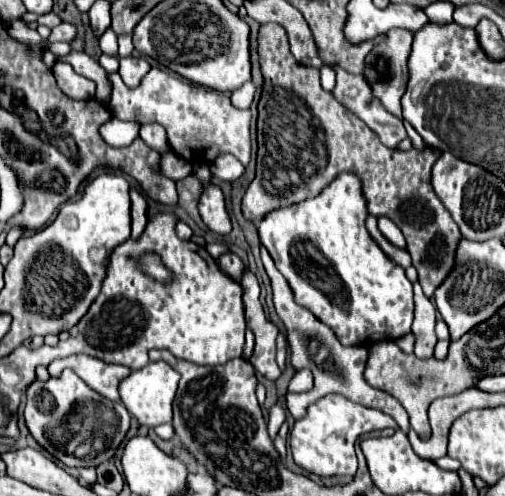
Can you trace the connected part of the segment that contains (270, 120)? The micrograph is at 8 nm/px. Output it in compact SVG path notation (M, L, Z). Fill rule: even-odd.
M274 23L262 25L258 43L266 83L258 105L256 179L242 199L244 217L258 221L266 211L318 195L338 173L354 171L364 181L370 215L386 215L402 229L412 265L418 269L418 281L426 295L432 297L434 289L452 271L456 241L460 239L454 219L430 183L432 165L440 157L440 151L432 147L424 147L422 151L386 147L362 119L322 89L320 69L306 67L294 59L282 27ZM278 91L284 93L284 97L280 97Z

